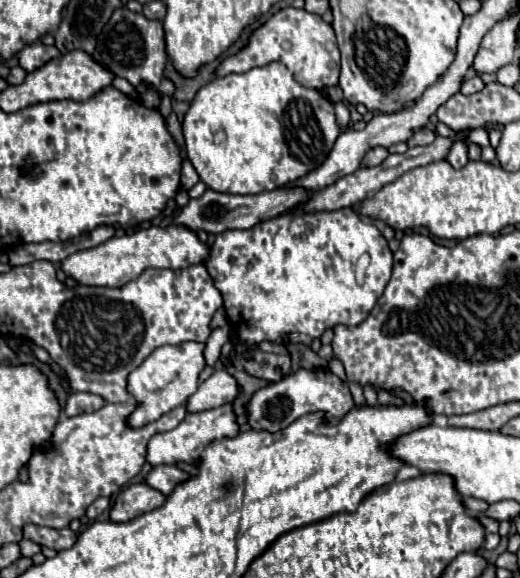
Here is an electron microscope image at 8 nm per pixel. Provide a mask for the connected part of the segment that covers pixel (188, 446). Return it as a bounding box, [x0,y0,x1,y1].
[146,403,240,465]

